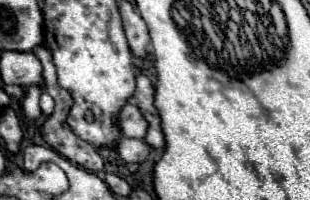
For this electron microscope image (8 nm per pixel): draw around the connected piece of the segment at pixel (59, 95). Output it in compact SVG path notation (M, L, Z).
M37 46L33 52L35 52L35 56L41 60L41 64L43 64L45 90L47 90L47 92L53 96L53 100L55 100L55 110L53 110L51 116L47 116L47 120L45 120L45 124L43 124L43 128L41 128L43 140L45 140L53 150L57 150L57 152L63 154L65 158L69 158L71 162L77 162L79 166L83 166L83 168L87 168L87 170L91 170L91 172L103 170L103 158L99 156L99 152L95 150L95 146L91 146L89 142L85 142L85 140L81 140L79 136L75 136L73 130L71 130L71 128L67 126L67 122L65 122L65 118L67 118L67 114L69 114L69 108L71 108L71 94L57 84L57 74L55 74L55 66L53 66L53 62L51 62L51 52L49 52L49 48Z

